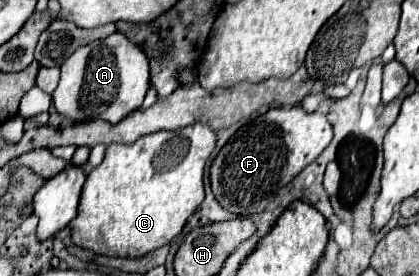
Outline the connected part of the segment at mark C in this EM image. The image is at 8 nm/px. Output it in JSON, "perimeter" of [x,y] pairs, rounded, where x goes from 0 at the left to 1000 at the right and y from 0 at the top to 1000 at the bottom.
{"perimeter":[[[465,446],[427,475],[379,475],[370,489],[346,489],[317,525],[270,518],[265,533],[255,533],[251,576],[241,583],[241,598],[217,612],[198,670],[189,772],[169,801],[174,880],[241,924],[317,938],[399,888],[413,859],[437,837],[446,793],[489,721],[484,627],[494,583],[504,583],[504,569],[513,562],[513,511],[513,482],[499,460]]]}

